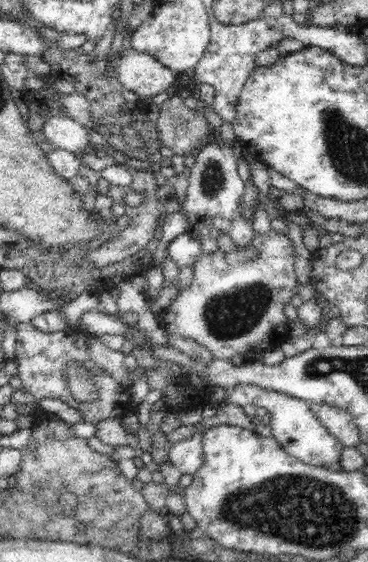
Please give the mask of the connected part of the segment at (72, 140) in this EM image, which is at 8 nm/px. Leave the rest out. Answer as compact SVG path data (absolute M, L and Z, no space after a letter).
M67 115L47 118L41 130L51 145L75 156L81 156L90 149L87 129Z

